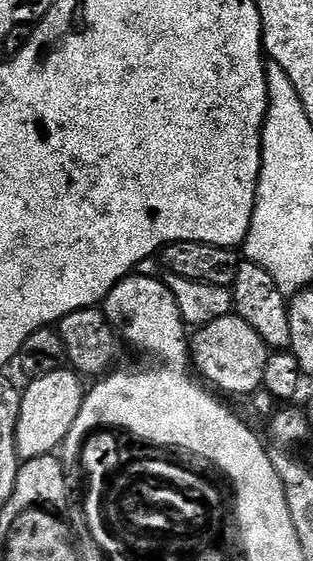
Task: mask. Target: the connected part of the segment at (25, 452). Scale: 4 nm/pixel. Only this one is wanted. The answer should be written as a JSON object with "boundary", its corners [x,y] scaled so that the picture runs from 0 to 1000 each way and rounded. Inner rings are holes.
{"boundary":[[[204,658],[109,670],[89,690],[70,692],[67,743],[54,743],[54,807],[64,820],[160,811],[198,791],[201,781],[233,765],[246,736],[272,702],[268,677],[236,660]]]}

